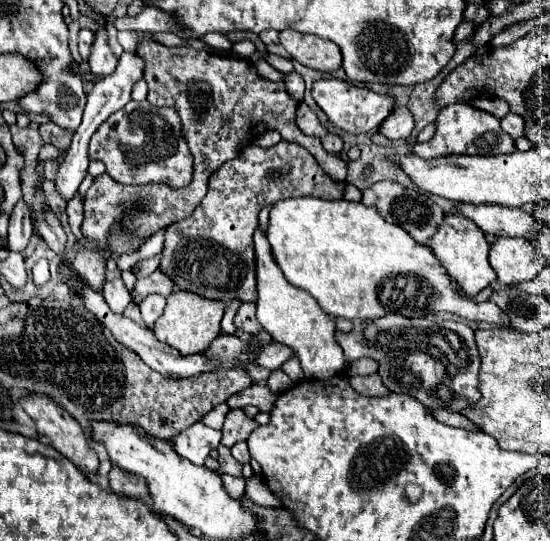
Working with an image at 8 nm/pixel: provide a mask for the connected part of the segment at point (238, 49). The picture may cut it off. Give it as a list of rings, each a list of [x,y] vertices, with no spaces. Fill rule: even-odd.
[[[243,40],[243,42],[235,42],[233,48],[231,48],[239,58],[251,58],[255,54],[255,44],[249,42],[249,40]]]

